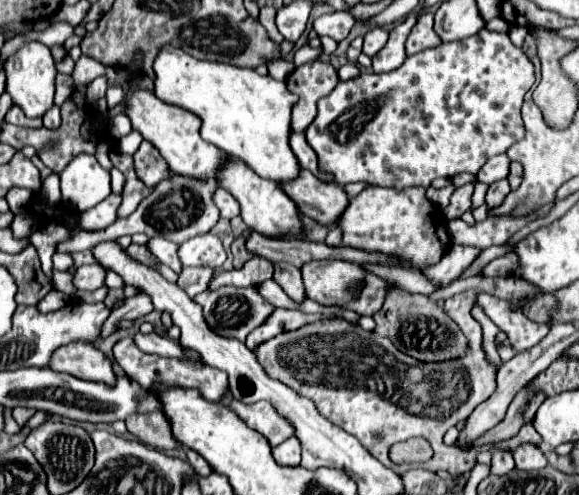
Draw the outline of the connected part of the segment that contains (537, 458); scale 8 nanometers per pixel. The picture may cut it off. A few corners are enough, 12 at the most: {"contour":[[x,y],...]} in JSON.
{"contour":[[532,444],[514,452],[518,470],[540,470],[548,464]]}

